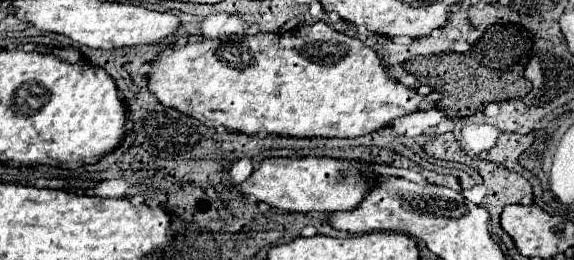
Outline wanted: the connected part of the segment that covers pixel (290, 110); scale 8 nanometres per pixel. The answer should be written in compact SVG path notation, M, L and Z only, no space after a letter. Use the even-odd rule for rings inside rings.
M317 21L313 25L301 25L291 29L289 33L259 33L253 37L227 37L223 41L215 41L215 39L197 39L195 43L187 43L187 45L175 45L171 55L159 55L149 71L149 91L167 107L175 107L191 117L195 117L197 121L203 121L203 125L209 127L227 127L229 131L241 131L245 135L257 135L257 133L275 133L275 135L289 135L289 137L359 137L359 135L367 135L373 131L379 131L383 127L393 125L395 119L411 115L415 111L421 109L421 97L417 93L417 89L409 89L403 83L391 79L387 75L387 71L381 67L377 55L373 49L369 49L367 45L363 45L359 39L349 37L345 33L335 31L329 23L325 21Z

